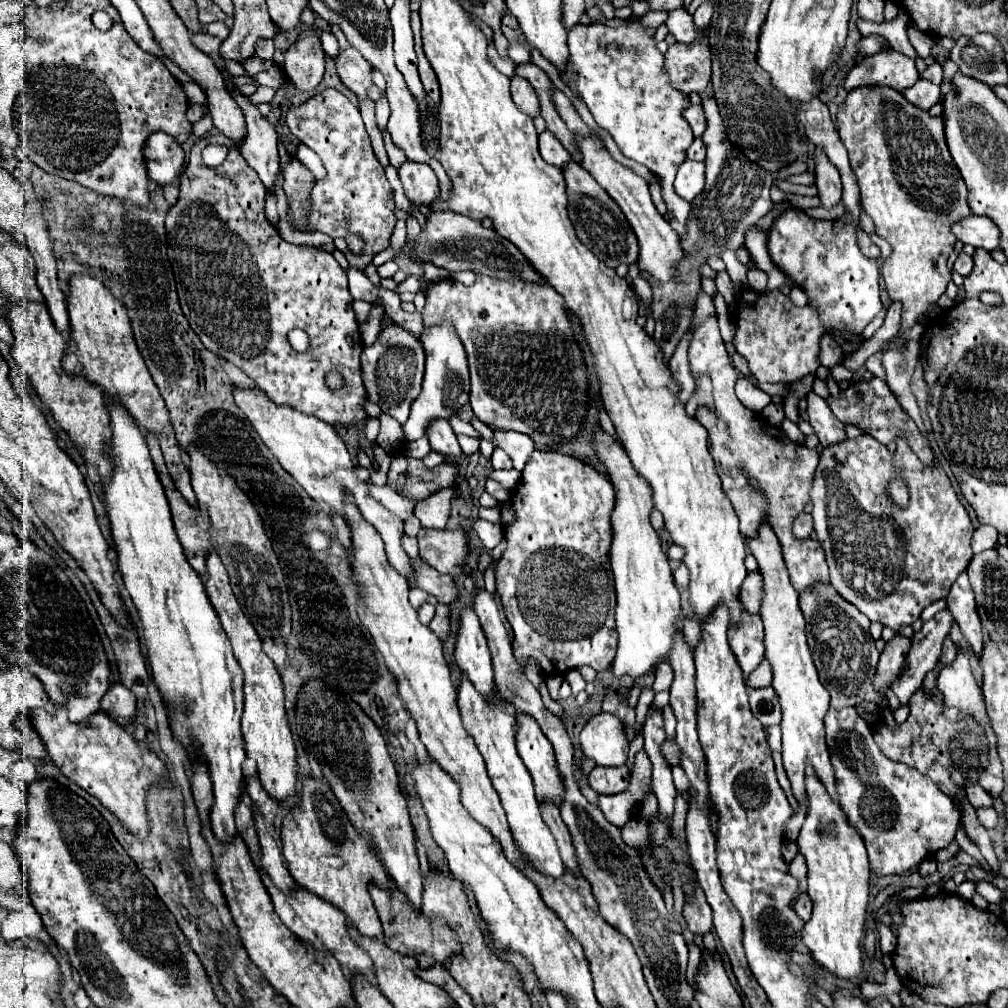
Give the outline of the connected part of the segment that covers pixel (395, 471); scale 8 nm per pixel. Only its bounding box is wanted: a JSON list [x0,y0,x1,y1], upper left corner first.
[389,456,407,484]

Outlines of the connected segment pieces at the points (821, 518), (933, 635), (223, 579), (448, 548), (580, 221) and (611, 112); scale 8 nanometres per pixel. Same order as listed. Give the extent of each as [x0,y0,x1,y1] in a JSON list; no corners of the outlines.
[[809,434,973,632],[891,608,953,704],[205,552,297,800],[419,528,471,578],[565,162,639,268],[569,16,695,234]]

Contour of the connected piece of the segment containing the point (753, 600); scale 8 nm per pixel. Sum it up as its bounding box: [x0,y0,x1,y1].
[739,572,761,614]

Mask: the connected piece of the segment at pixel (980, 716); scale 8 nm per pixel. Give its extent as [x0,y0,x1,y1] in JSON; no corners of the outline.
[937,652,991,734]

